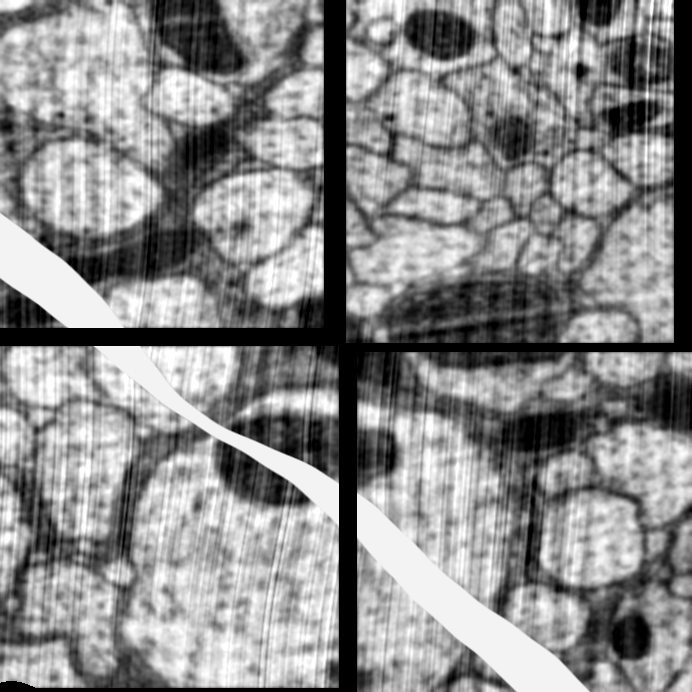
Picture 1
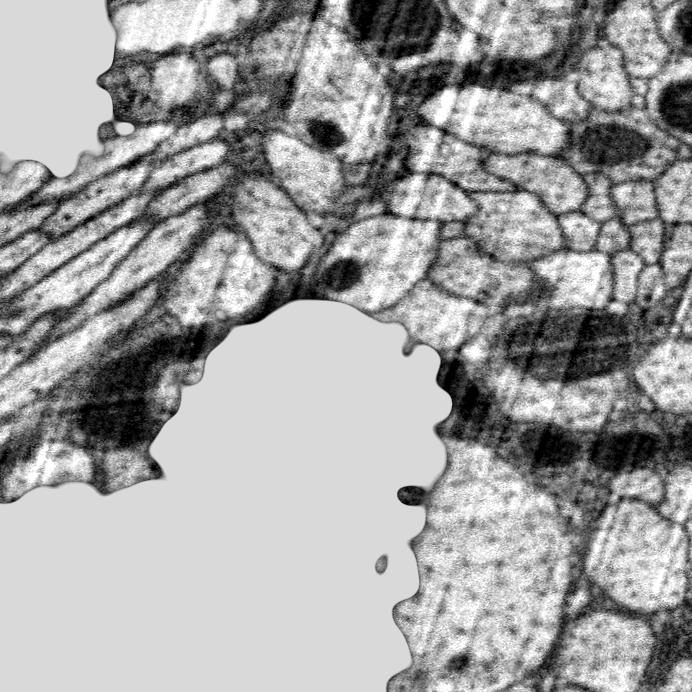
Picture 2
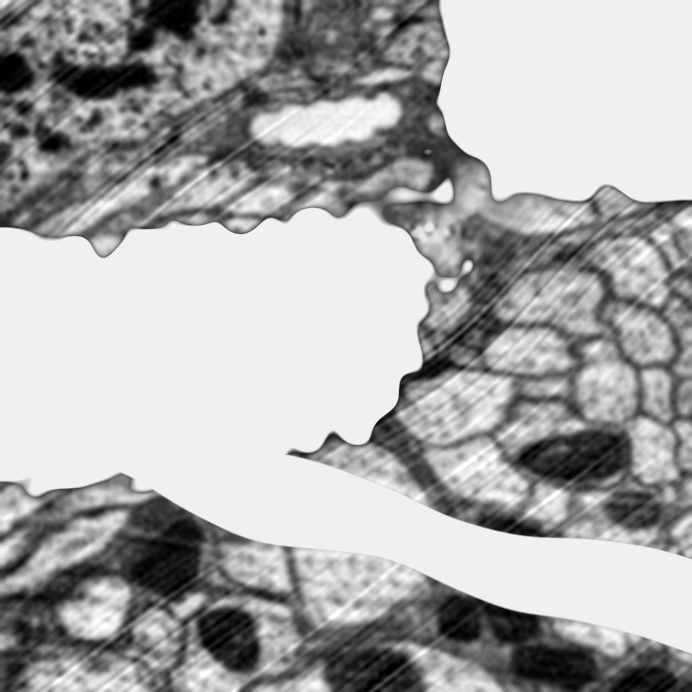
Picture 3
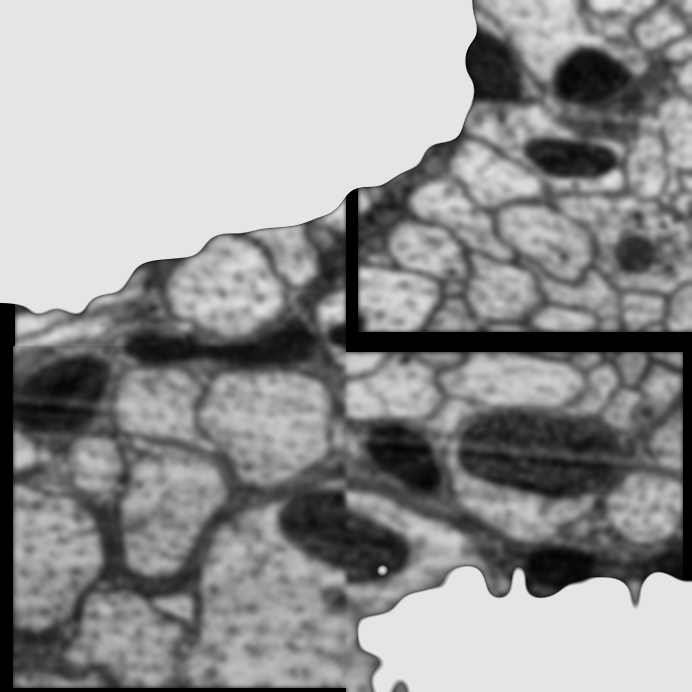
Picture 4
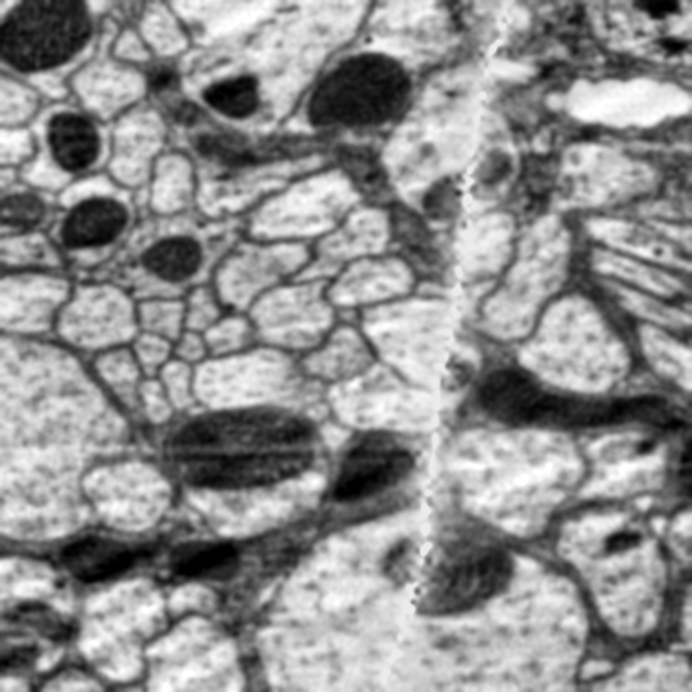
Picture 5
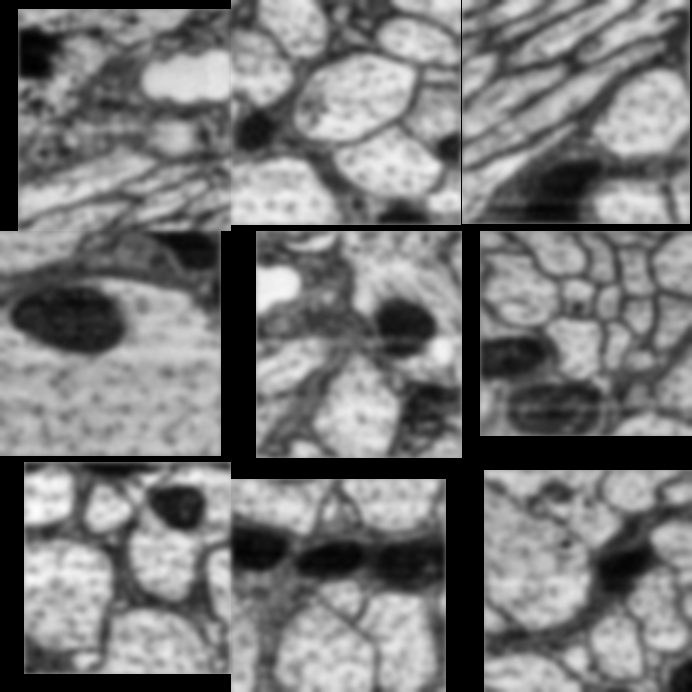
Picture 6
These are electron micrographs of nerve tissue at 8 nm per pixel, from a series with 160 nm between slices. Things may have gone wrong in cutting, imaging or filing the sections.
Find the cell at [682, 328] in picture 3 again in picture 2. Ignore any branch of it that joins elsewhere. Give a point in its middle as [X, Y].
[597, 206]

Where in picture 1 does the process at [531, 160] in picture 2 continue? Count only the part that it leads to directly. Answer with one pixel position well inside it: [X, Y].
[409, 102]

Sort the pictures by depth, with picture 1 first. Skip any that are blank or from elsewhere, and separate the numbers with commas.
1, 4, 5, 2, 6, 3

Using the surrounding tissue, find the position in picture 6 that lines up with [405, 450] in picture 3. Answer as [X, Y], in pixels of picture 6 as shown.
[328, 157]

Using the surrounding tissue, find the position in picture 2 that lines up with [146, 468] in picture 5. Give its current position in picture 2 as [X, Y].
[654, 351]

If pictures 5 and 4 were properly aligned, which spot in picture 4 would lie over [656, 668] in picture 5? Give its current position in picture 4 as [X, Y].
[136, 612]

